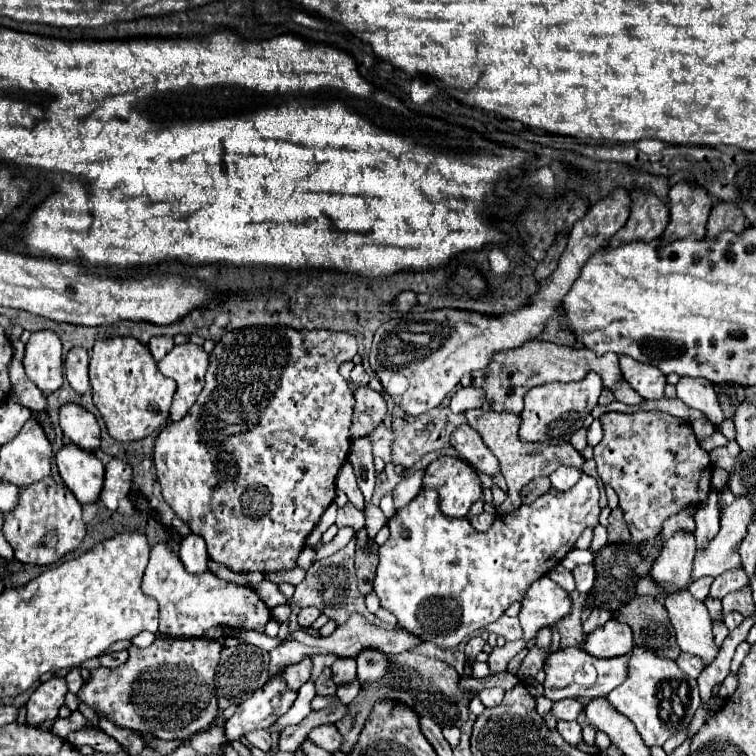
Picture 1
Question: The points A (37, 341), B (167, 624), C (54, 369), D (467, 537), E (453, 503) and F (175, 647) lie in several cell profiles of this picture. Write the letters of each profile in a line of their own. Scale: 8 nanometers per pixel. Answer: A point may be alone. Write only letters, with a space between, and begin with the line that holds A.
A C
B
D
E
F

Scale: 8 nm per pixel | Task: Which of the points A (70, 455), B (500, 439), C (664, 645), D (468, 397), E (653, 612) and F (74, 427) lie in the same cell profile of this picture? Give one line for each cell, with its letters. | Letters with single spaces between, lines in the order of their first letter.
A
B
C E
D
F

